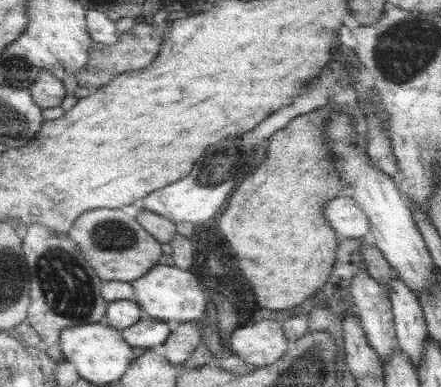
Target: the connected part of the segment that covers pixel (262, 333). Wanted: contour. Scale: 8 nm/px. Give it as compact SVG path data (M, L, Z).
M264 319L236 329L230 335L228 347L234 357L258 369L276 363L288 351L288 341L282 333L280 323Z

